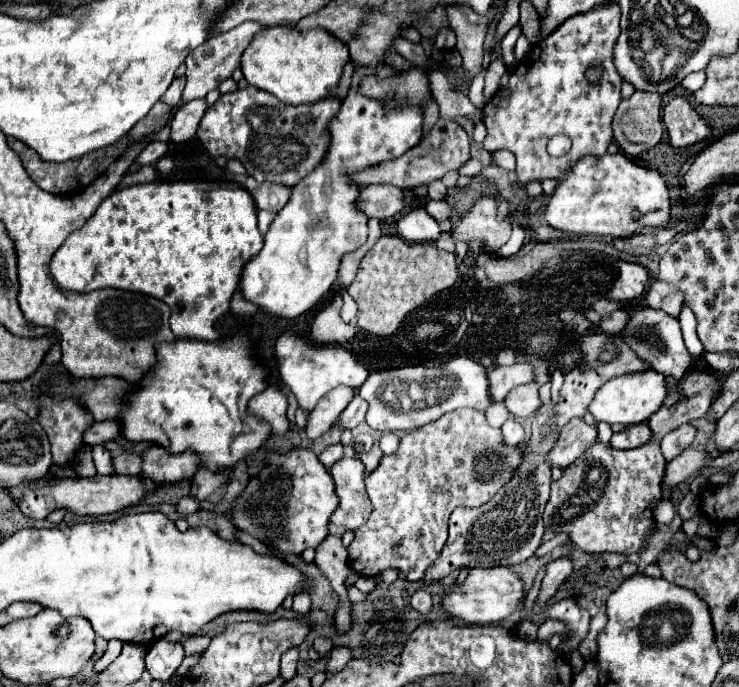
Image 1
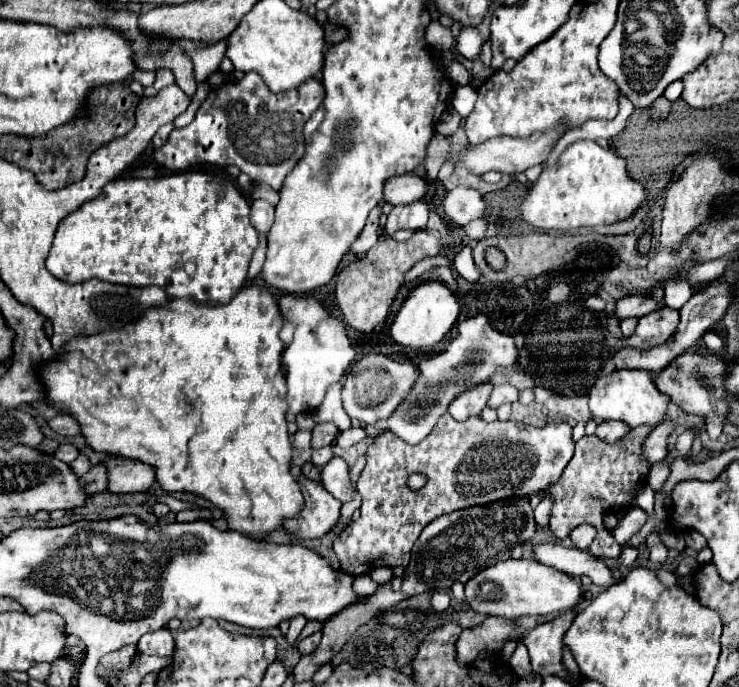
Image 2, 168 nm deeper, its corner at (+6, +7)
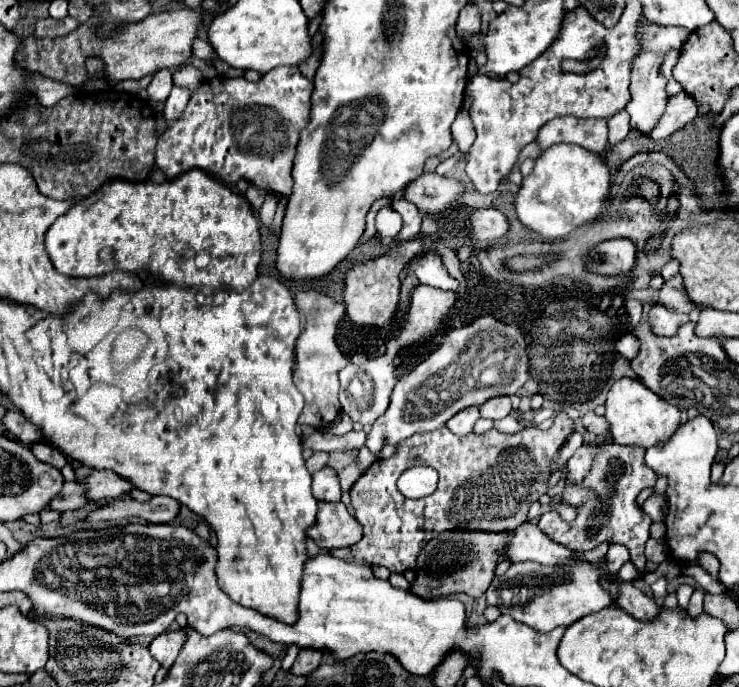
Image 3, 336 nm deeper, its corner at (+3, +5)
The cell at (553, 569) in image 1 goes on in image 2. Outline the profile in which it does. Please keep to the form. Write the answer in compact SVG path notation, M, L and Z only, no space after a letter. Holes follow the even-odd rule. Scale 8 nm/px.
M488 616L480 626L464 630L456 642L456 660L470 664L482 650L498 652L506 640L510 640L514 620Z

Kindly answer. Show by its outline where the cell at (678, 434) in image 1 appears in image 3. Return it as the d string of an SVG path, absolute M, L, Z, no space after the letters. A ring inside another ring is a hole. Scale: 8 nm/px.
M607 444L605 452L597 456L593 462L593 468L589 476L585 478L585 484L581 488L565 486L563 500L567 504L573 504L579 508L579 516L575 522L565 524L555 508L545 512L539 520L539 530L547 534L551 540L571 548L571 550L593 550L601 542L609 544L623 544L631 552L631 562L639 572L645 570L645 542L649 540L649 526L651 518L635 506L635 498L643 488L653 488L657 482L657 474L643 462L645 448L641 446L621 446L621 444ZM589 490L595 490L597 496L591 500Z

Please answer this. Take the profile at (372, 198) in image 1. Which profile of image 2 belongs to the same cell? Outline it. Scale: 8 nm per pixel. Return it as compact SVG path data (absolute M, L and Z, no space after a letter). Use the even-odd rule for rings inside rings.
M416 172L394 176L384 186L384 202L398 206L398 204L410 204L422 200L428 194L428 186L430 182L426 180L426 176L420 178L416 176Z

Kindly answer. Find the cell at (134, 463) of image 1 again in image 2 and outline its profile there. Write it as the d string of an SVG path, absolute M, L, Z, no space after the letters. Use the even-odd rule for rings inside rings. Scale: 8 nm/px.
M102 464L92 466L84 476L78 478L82 482L82 488L86 490L88 496L96 494L96 492L104 492L106 490L106 468Z

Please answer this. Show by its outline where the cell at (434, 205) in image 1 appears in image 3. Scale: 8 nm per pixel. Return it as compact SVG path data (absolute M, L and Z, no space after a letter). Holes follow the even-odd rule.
M473 208L467 216L469 234L479 244L493 244L507 232L507 218L495 208Z

